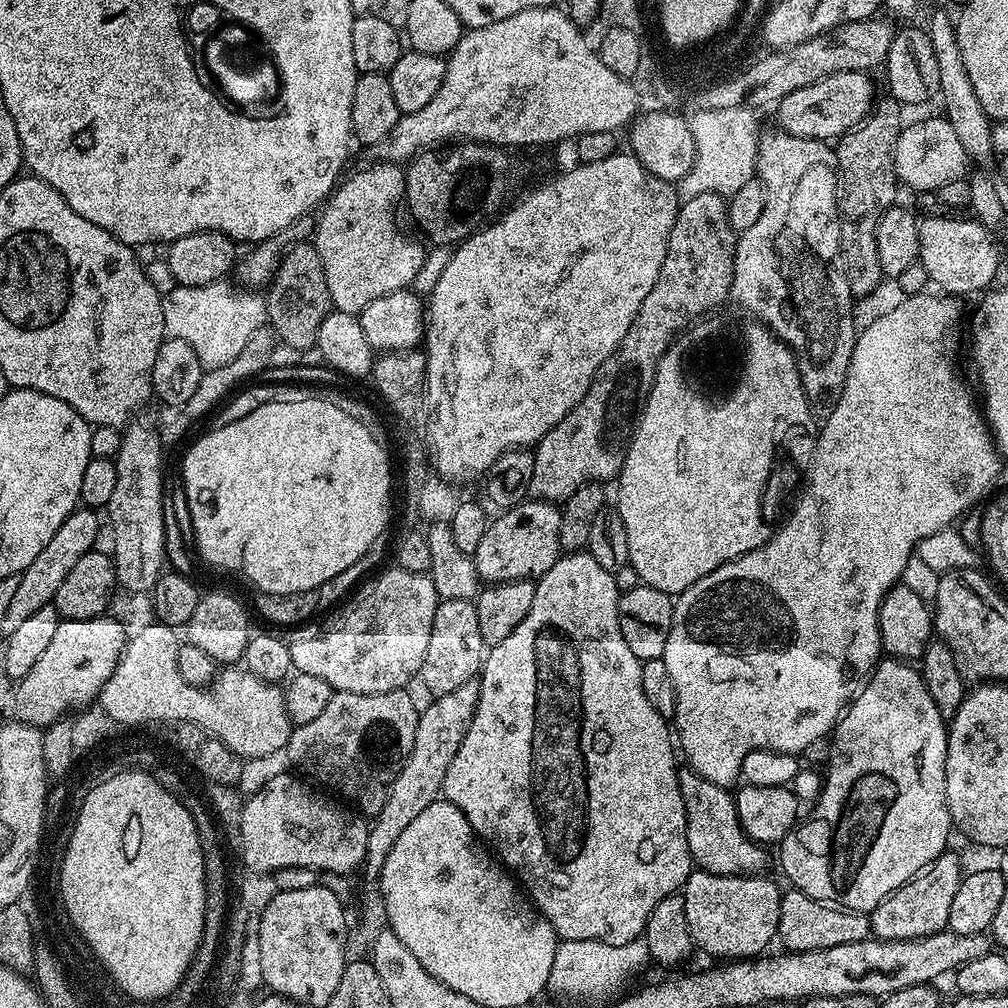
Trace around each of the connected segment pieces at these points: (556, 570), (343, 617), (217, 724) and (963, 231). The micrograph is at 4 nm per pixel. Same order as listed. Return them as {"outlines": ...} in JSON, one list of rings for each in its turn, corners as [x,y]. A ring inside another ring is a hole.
{"outlines":[[[[581,550],[561,555],[554,566],[546,570],[546,574],[539,576],[535,585],[534,606],[530,606],[530,614],[514,626],[514,634],[487,649],[484,667],[478,677],[478,706],[466,730],[466,738],[462,738],[462,746],[458,746],[458,754],[454,754],[450,770],[446,770],[442,796],[463,810],[477,837],[490,846],[505,869],[514,873],[523,891],[540,915],[548,919],[560,940],[597,940],[610,946],[622,946],[643,937],[654,906],[658,906],[662,898],[677,895],[687,882],[688,875],[694,871],[686,838],[686,806],[678,786],[678,752],[669,721],[660,716],[658,710],[650,706],[646,694],[642,694],[642,662],[630,651],[630,646],[626,646],[626,638],[622,638],[622,630],[618,626],[620,593],[616,590],[615,575],[602,570],[588,551]]],[[[391,567],[365,579],[343,601],[340,617],[329,632],[309,640],[291,641],[292,667],[296,672],[314,674],[335,691],[350,694],[399,692],[419,677],[438,597],[431,575]]],[[[243,666],[225,667],[209,687],[184,688],[184,700],[188,700],[188,708],[184,708],[188,717],[202,719],[209,728],[223,733],[228,745],[249,756],[279,747],[288,735],[288,727],[293,724],[288,714],[285,689],[279,683],[254,675]],[[188,696],[192,696],[192,700],[188,700]]],[[[955,215],[928,216],[919,221],[918,261],[925,267],[929,281],[937,284],[939,291],[957,298],[965,298],[971,292],[983,293],[993,283],[995,271],[1002,261],[1002,255],[992,241],[993,233],[975,218],[955,220]]]]}

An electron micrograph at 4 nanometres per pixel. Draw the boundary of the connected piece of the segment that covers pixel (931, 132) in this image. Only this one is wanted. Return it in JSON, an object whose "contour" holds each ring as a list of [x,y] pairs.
{"contour":[[[944,116],[928,118],[925,122],[905,125],[896,140],[893,152],[893,171],[897,179],[916,190],[935,192],[946,184],[965,177],[970,167],[966,150]]]}

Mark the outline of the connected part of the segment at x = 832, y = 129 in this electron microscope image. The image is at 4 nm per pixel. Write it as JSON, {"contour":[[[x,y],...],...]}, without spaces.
{"contour":[[[839,72],[830,74],[810,86],[796,88],[794,94],[786,94],[786,98],[782,98],[779,102],[779,127],[798,138],[835,141],[852,128],[858,127],[870,115],[877,99],[872,78],[866,72]]]}

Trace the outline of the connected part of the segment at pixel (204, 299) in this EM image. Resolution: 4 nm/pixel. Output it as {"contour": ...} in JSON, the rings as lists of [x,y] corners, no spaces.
{"contour":[[[228,280],[200,287],[182,287],[165,293],[161,300],[163,328],[166,338],[179,338],[187,342],[198,354],[205,371],[228,365],[246,348],[253,334],[267,323],[267,301],[254,290],[240,286],[234,288]]]}

